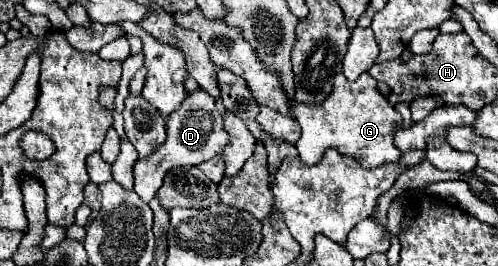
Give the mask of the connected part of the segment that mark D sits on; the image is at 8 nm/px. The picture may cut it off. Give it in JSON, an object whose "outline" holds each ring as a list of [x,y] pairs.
{"outline":[[[196,90],[184,98],[180,104],[180,110],[172,112],[166,118],[166,130],[168,138],[166,142],[148,158],[142,158],[136,162],[134,168],[134,192],[148,204],[158,188],[162,186],[162,180],[170,168],[176,166],[198,166],[200,162],[206,162],[218,154],[222,154],[224,146],[228,144],[228,132],[222,124],[222,112],[216,106],[216,100],[206,94],[204,90]]]}

